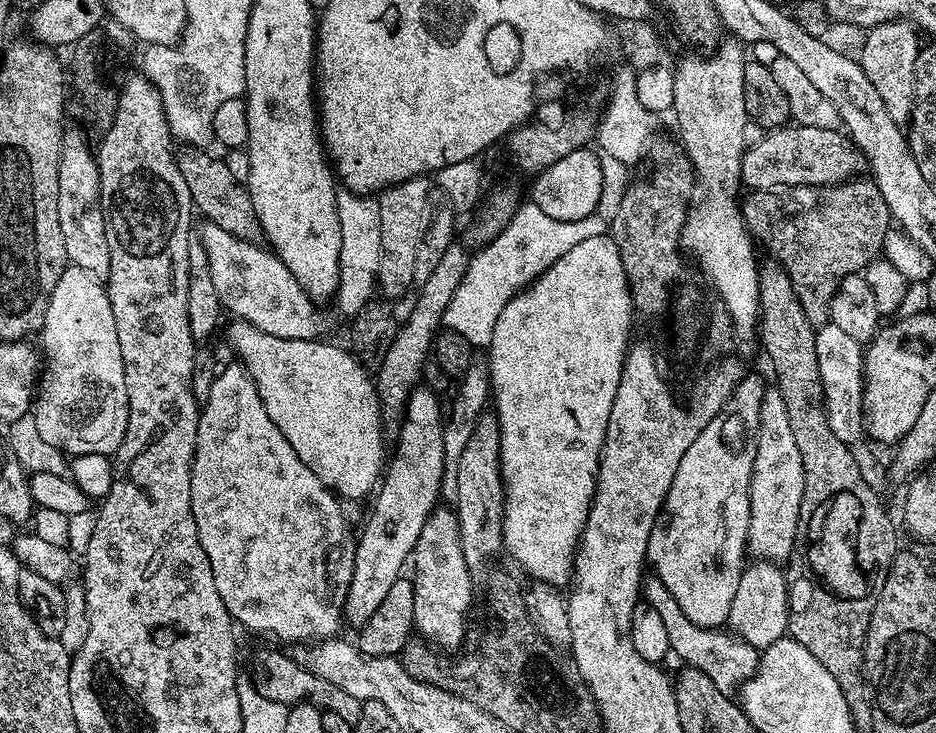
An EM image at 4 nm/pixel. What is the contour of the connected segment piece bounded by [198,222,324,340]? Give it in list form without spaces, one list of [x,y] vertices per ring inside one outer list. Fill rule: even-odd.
[[[204,222],[201,225],[198,235],[202,246],[206,246],[206,258],[210,258],[210,276],[214,278],[214,290],[218,290],[221,305],[227,311],[229,308],[233,317],[250,322],[266,334],[274,334],[276,338],[316,340],[319,337],[319,332],[324,328],[324,316],[316,309],[317,301],[296,281],[294,274],[286,270],[286,266],[276,257],[275,252],[259,243],[241,240],[240,237],[230,234],[230,230],[224,230],[217,224]]]

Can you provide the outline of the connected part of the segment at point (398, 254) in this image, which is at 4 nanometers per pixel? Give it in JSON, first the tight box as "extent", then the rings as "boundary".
{"extent":[376,176,430,302],"boundary":[[[415,176],[412,180],[384,189],[378,196],[381,212],[381,257],[376,282],[379,291],[384,291],[383,295],[392,302],[396,302],[399,296],[406,295],[408,291],[411,293],[416,284],[414,265],[418,242],[422,238],[426,222],[426,202],[430,191],[430,184],[426,181],[424,176]]]}

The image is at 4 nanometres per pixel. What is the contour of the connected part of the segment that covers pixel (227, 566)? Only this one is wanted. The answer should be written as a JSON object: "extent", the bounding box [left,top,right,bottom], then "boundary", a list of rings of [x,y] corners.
{"extent":[190,362,356,642],"boundary":[[[239,362],[229,363],[225,373],[217,376],[213,382],[213,389],[210,390],[210,398],[202,403],[202,407],[198,412],[196,421],[196,453],[192,459],[192,477],[190,478],[190,498],[192,499],[192,509],[194,510],[194,522],[198,526],[198,538],[202,542],[202,550],[206,550],[206,558],[210,562],[210,570],[214,574],[214,586],[218,586],[218,594],[222,594],[222,602],[226,606],[226,610],[232,615],[233,621],[237,625],[245,624],[252,632],[265,632],[268,636],[273,636],[276,640],[308,640],[304,642],[319,642],[327,640],[328,637],[335,637],[340,631],[340,624],[344,620],[344,603],[346,602],[346,594],[348,587],[352,581],[352,571],[354,570],[354,558],[356,557],[356,549],[350,543],[348,544],[348,524],[344,521],[344,512],[340,509],[341,501],[316,477],[311,470],[298,458],[298,454],[294,454],[294,450],[290,446],[290,442],[286,442],[286,438],[282,434],[282,430],[278,430],[278,426],[274,426],[274,422],[270,422],[270,414],[266,414],[266,406],[262,406],[262,398],[258,398],[258,390],[254,386],[252,379],[248,377],[248,371],[244,365]]]}

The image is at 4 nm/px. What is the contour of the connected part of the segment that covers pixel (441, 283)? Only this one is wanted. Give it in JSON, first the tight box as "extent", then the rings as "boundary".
{"extent":[374,242,470,429],"boundary":[[[454,242],[449,246],[446,254],[442,254],[438,266],[434,266],[434,274],[430,274],[430,278],[426,278],[426,282],[419,285],[415,293],[416,305],[409,310],[405,320],[403,317],[402,323],[396,329],[394,342],[390,342],[390,350],[386,350],[386,358],[374,376],[376,393],[380,395],[380,414],[385,429],[395,429],[401,423],[410,394],[421,383],[420,371],[423,370],[424,363],[430,360],[436,334],[442,328],[444,311],[450,304],[450,298],[454,298],[454,290],[458,290],[458,282],[462,282],[466,274],[469,259],[470,252],[467,252],[460,242]]]}

